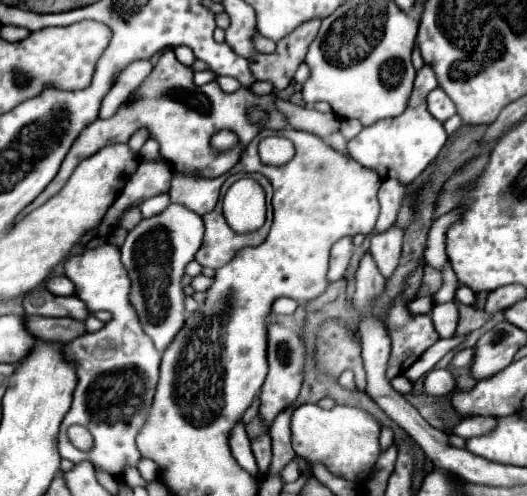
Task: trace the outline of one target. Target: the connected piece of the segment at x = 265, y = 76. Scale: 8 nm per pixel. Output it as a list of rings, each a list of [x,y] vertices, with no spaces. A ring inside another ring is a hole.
[[[314,18],[294,28],[288,36],[278,40],[274,54],[258,52],[258,56],[252,56],[250,70],[256,80],[270,80],[276,90],[284,90],[292,82],[298,64],[304,60],[310,42],[316,38],[320,22],[320,18]]]

